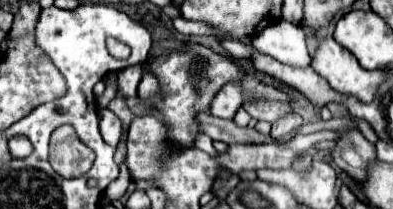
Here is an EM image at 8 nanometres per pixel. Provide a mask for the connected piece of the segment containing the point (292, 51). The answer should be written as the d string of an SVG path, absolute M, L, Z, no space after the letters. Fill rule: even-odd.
M280 21L257 33L251 43L261 53L277 57L287 65L307 67L311 63L305 33L300 25Z

